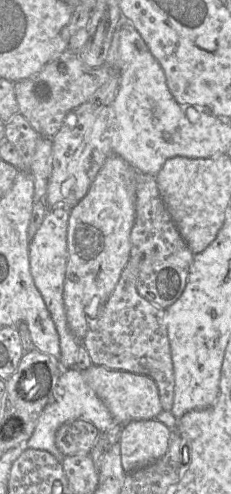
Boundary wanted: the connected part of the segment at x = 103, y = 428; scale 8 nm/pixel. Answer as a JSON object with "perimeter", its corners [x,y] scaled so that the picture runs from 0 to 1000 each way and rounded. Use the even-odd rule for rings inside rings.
{"perimeter":[[[277,747],[251,767],[234,814],[203,820],[160,852],[152,870],[108,897],[117,907],[190,911],[268,933],[277,923],[238,899],[242,874],[277,856],[359,848],[394,854],[433,877],[450,877],[506,860],[455,818],[424,806],[338,747]]]}

